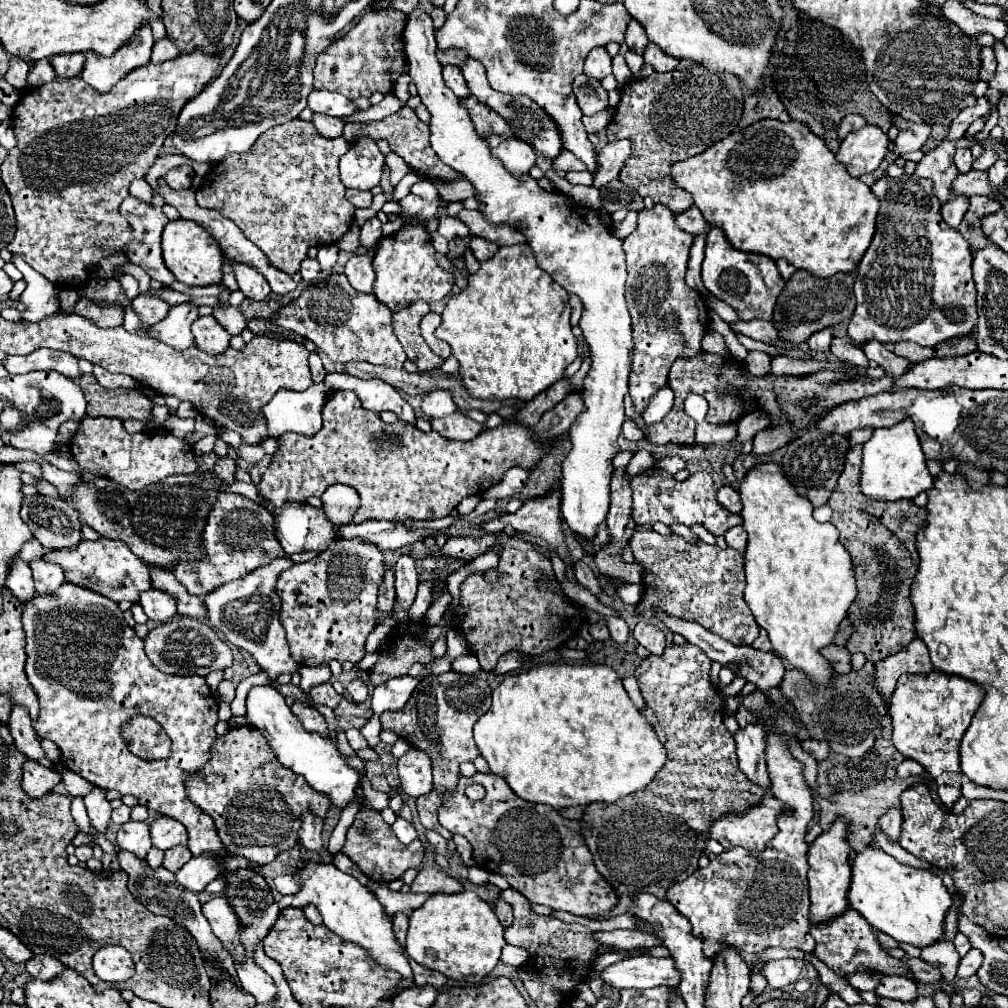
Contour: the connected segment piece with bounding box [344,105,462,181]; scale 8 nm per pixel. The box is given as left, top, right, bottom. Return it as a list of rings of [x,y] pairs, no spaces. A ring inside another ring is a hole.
[[[404,105],[398,113],[386,117],[386,119],[382,119],[382,121],[374,121],[374,123],[346,123],[346,127],[344,127],[344,139],[350,141],[350,143],[354,143],[354,141],[360,139],[360,137],[370,137],[370,139],[374,139],[374,141],[386,139],[388,145],[390,145],[390,149],[392,149],[394,153],[398,153],[418,175],[422,175],[422,177],[426,177],[426,179],[442,179],[442,181],[462,179],[462,175],[454,173],[450,167],[446,167],[446,165],[438,159],[438,155],[432,151],[432,147],[430,147],[430,143],[428,143],[428,135],[430,135],[428,123],[420,121],[420,119],[416,117],[416,113],[414,113],[410,107],[406,107],[406,105]]]

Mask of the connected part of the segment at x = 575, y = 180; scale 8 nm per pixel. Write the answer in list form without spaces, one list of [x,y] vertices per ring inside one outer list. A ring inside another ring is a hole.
[[[582,171],[582,173],[566,173],[566,179],[568,179],[572,185],[592,185],[594,175],[590,175],[588,171]]]

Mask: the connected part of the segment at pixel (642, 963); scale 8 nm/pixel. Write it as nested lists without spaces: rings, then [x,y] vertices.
[[[636,955],[624,961],[618,961],[602,971],[604,983],[610,983],[616,989],[650,989],[650,987],[678,987],[680,971],[674,965],[672,957],[650,957]]]

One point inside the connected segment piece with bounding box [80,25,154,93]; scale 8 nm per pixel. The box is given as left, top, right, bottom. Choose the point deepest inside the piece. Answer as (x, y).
(102, 73)

